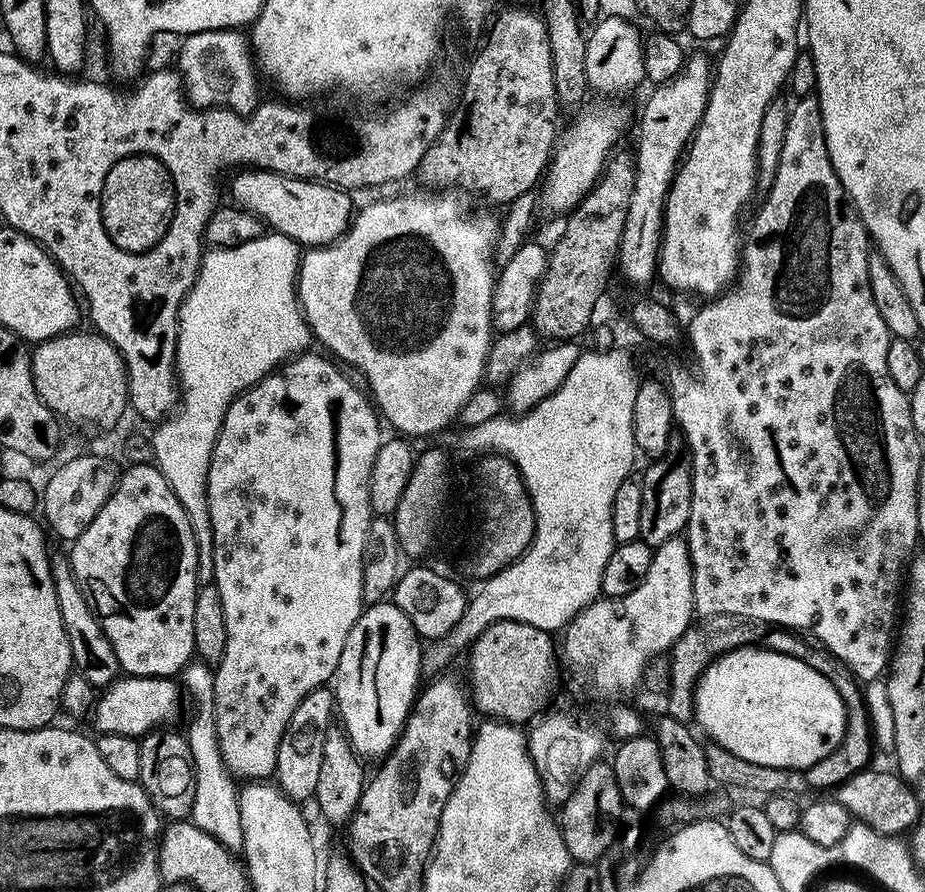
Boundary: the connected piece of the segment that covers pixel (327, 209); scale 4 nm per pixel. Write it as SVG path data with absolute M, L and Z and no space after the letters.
M240 170L233 176L236 176L232 180L232 196L236 199L233 201L247 212L254 213L271 231L280 232L301 246L318 248L321 244L333 244L354 219L354 207L348 197L351 195L334 184L320 184L317 180L303 180L263 170Z

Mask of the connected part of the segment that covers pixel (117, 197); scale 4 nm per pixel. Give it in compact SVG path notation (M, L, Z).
M127 156L116 162L106 174L100 195L100 213L103 228L120 250L127 253L148 252L165 236L175 209L176 196L168 169L153 156Z

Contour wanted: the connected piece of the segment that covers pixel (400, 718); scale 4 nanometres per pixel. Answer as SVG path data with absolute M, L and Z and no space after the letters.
M376 602L365 607L360 613L358 622L354 622L354 630L346 638L346 646L342 646L342 658L336 667L334 677L335 711L338 713L342 731L352 743L357 756L377 756L383 758L391 752L412 713L412 705L416 703L418 689L422 684L420 674L420 654L422 641L417 636L414 626L410 626L410 618L398 610L394 602Z

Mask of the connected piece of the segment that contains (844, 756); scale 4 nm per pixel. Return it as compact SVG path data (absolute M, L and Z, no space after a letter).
M833 659L830 679L834 690L838 690L838 698L842 698L842 706L846 710L846 726L842 734L842 742L822 762L814 762L814 766L807 769L808 784L812 788L829 788L835 790L852 776L859 774L872 764L873 735L871 720L868 717L867 704L864 701L864 689L852 675L852 669L841 660Z

